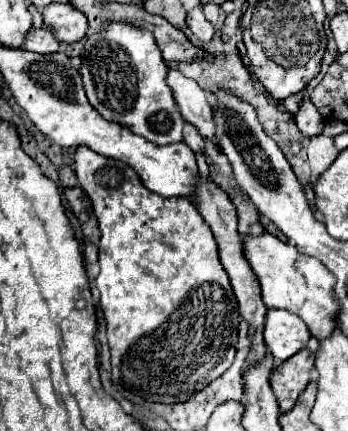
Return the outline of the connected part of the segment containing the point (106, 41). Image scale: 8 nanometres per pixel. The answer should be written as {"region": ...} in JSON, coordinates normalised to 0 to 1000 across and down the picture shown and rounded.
{"region":[[[307,53],[307,63],[284,77],[250,86],[239,109],[239,151],[233,179],[244,197],[244,216],[256,239],[290,262],[296,276],[330,281],[353,295],[371,295],[382,309],[417,318],[451,336],[486,336],[526,327],[526,290],[532,276],[520,271],[509,239],[497,230],[497,211],[480,197],[480,151],[463,132],[463,118],[440,90],[440,81],[411,63],[382,63],[376,53]]]}

